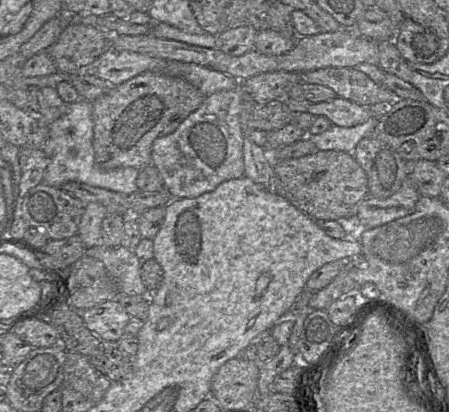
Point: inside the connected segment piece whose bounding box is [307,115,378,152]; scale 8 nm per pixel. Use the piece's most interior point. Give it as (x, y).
(338, 138)

